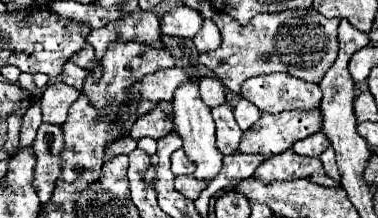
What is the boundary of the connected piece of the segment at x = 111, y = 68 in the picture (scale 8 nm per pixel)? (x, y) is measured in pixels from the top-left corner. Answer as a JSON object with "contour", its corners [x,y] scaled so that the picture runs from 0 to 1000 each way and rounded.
{"contour":[[[320,193],[320,202],[294,202],[294,220],[283,220],[272,275],[267,275],[267,303],[272,303],[272,358],[267,376],[251,376],[246,367],[246,330],[235,330],[230,367],[225,367],[225,394],[220,394],[220,431],[241,459],[241,477],[262,505],[262,514],[283,514],[283,459],[299,450],[304,468],[315,459],[336,459],[341,440],[341,404],[373,367],[384,339],[399,339],[399,330],[415,330],[415,321],[431,321],[431,312],[458,312],[463,303],[463,275],[452,257],[452,239],[442,220],[399,220],[399,211],[384,211],[384,202],[362,202],[362,193]]]}

